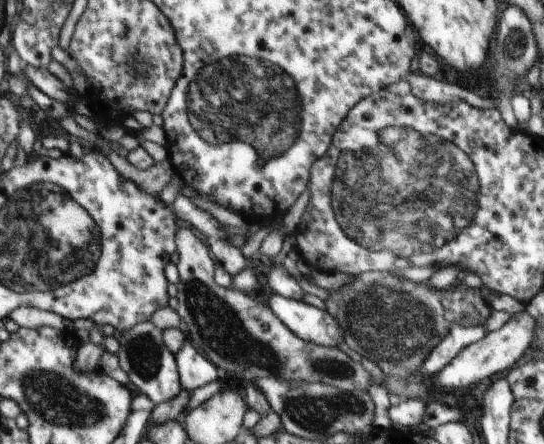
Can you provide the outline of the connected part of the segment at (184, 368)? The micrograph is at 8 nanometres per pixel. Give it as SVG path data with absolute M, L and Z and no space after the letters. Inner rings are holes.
M189 339L174 357L181 387L185 391L195 391L219 377L216 365L201 355Z

